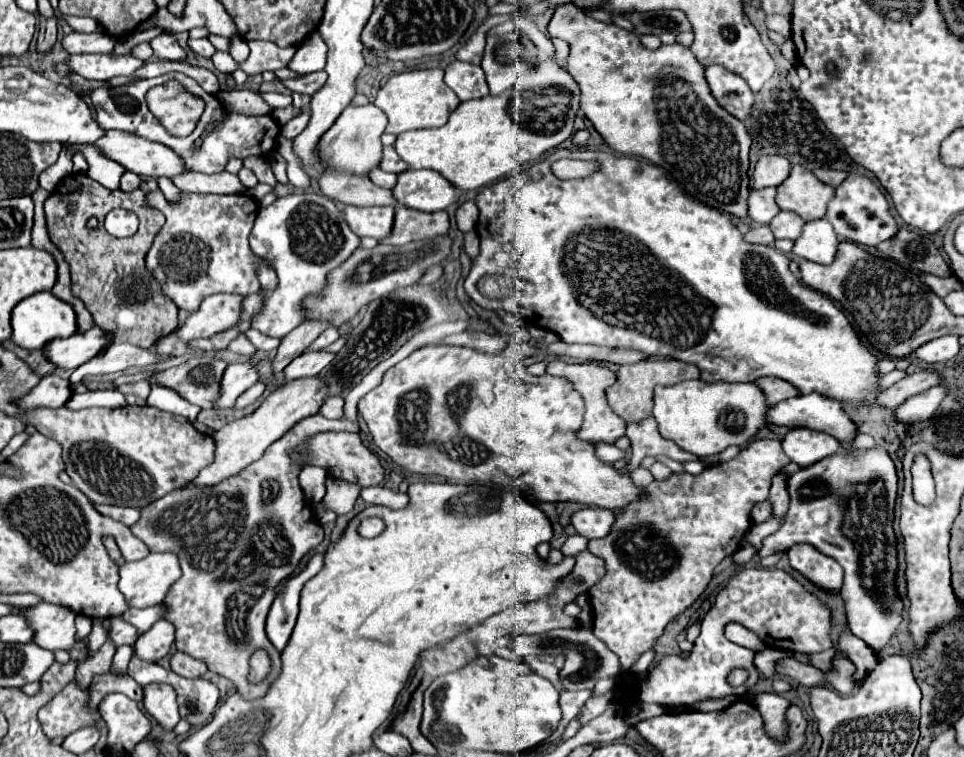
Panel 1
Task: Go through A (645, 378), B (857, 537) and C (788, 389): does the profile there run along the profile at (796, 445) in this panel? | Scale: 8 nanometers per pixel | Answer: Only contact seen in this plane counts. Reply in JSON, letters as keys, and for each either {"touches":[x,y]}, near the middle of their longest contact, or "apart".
{"A":"apart","B":{"touches":[822,459]},"C":"apart"}

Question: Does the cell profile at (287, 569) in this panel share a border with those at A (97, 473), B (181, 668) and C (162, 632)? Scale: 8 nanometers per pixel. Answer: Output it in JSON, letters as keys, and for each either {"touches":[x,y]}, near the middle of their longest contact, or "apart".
{"A":{"touches":[164,495]},"B":{"touches":[194,657]},"C":{"touches":[174,627]}}

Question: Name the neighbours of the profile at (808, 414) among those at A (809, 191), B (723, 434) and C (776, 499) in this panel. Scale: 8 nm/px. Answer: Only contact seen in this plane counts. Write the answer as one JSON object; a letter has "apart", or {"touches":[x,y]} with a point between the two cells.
{"A":"apart","B":{"touches":[767,415]},"C":"apart"}

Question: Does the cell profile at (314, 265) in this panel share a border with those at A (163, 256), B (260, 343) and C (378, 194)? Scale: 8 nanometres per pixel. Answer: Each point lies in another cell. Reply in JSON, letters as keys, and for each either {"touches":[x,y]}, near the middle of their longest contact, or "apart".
{"A":{"touches":[249,241]},"B":{"touches":[265,333]},"C":{"touches":[329,198]}}

